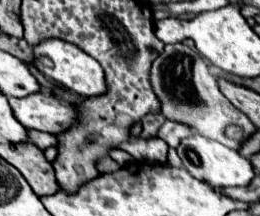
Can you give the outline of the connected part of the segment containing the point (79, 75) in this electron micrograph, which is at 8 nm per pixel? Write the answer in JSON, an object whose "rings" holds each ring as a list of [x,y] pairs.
{"rings":[[[47,38],[33,46],[33,54],[35,58],[43,54],[49,56],[53,60],[53,66],[51,68],[39,66],[39,70],[47,78],[55,80],[57,84],[65,86],[75,94],[97,96],[107,90],[101,64],[71,42],[63,42],[59,38]]]}

